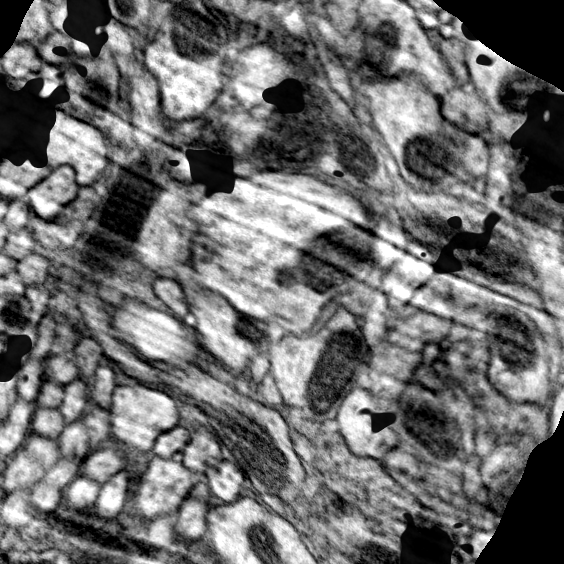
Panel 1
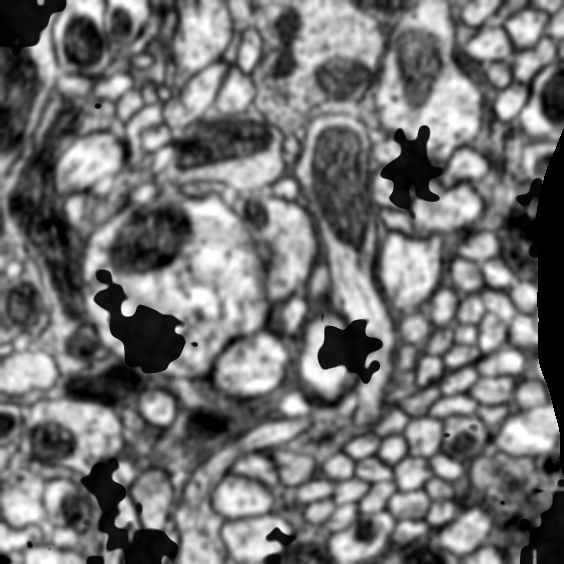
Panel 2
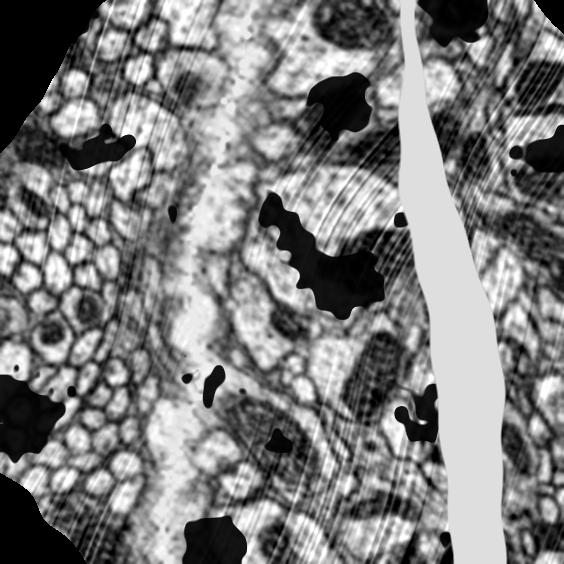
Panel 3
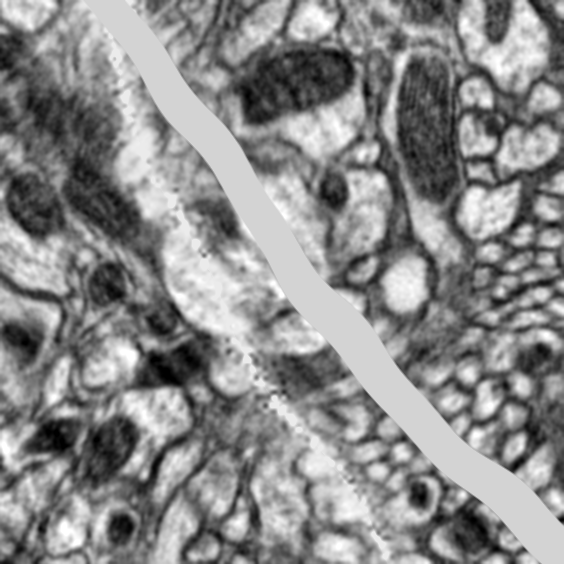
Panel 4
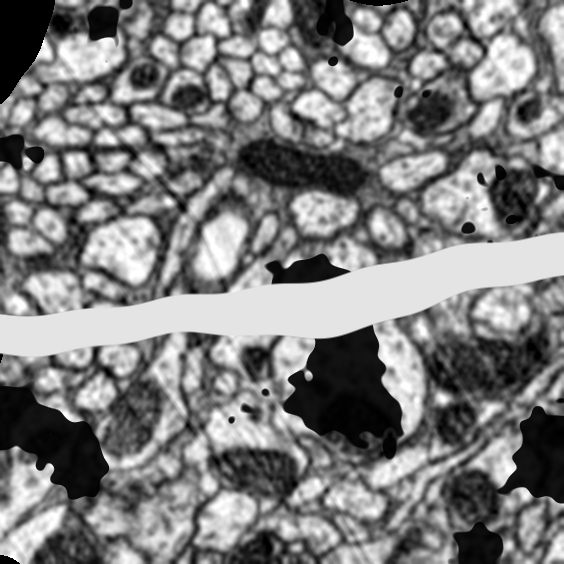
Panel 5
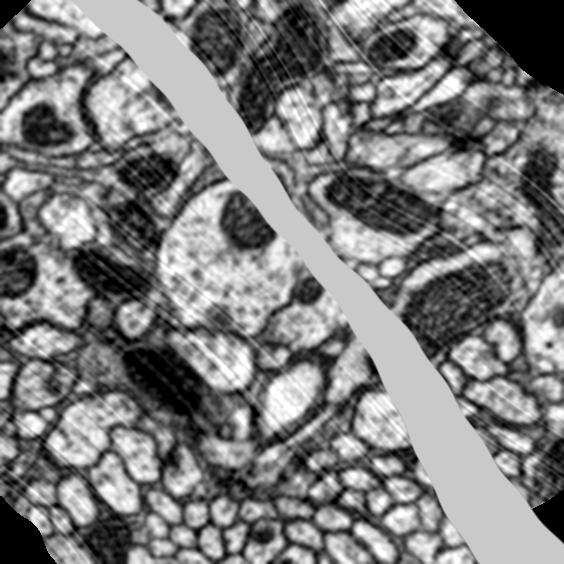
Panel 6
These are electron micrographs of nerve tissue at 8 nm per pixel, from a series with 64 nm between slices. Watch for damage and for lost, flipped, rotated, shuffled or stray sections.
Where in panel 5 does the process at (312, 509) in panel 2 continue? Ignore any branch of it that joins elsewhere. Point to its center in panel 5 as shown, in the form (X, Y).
(292, 60)

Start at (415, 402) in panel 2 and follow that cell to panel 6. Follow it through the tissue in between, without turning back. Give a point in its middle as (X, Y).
(295, 510)

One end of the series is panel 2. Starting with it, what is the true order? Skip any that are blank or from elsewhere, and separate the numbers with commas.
2, 4, 6, 3, 1, 5

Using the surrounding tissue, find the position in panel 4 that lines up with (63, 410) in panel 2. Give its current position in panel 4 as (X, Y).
(137, 399)

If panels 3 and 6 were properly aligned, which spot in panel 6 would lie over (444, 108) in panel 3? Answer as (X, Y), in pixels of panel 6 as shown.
(93, 212)

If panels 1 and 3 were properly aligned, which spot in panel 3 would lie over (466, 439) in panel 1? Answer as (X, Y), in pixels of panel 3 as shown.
(544, 463)

